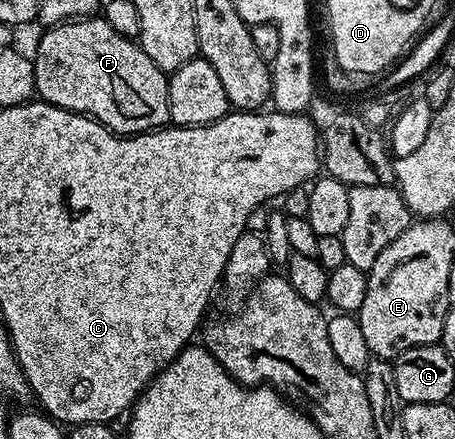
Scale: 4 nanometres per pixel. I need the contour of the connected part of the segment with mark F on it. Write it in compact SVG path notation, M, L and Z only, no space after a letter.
M90 16L88 18L78 18L71 22L62 22L60 26L51 26L44 31L42 39L39 40L38 54L32 60L34 64L34 84L36 86L36 97L42 102L50 102L52 106L58 106L64 110L70 110L73 114L84 114L100 122L102 126L113 131L114 134L128 136L131 134L143 134L150 130L164 127L169 122L169 80L166 71L160 70L143 52L143 48L132 38L119 36L111 24L105 22L104 17Z

